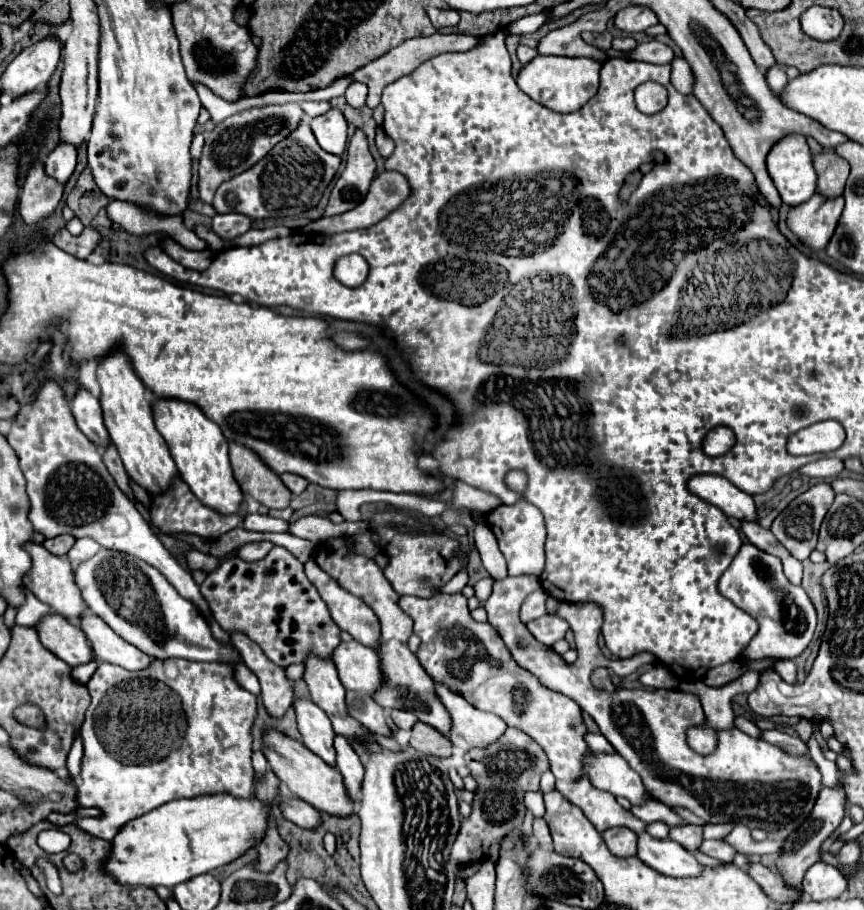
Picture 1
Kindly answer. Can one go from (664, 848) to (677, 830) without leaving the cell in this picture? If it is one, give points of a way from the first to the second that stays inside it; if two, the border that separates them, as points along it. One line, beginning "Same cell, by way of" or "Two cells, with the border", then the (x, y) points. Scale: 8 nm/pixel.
Two cells, with the border (669, 838), (672, 841), (679, 843), (682, 847), (685, 847), (703, 865), (703, 867)

